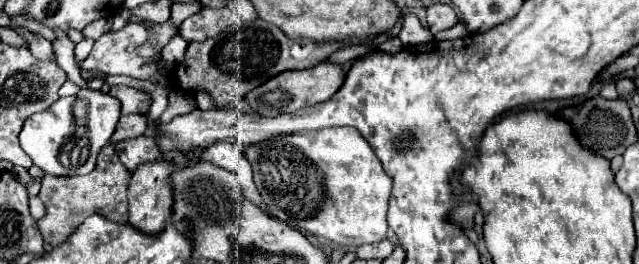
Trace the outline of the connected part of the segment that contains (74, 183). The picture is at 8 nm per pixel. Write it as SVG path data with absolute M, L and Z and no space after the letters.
M108 142L102 152L98 154L98 162L92 174L88 176L44 176L40 198L46 206L46 216L40 218L38 230L44 236L44 242L50 246L62 244L82 222L92 214L102 214L114 222L128 220L128 202L126 202L126 188L130 182L130 170L120 162L114 144Z

